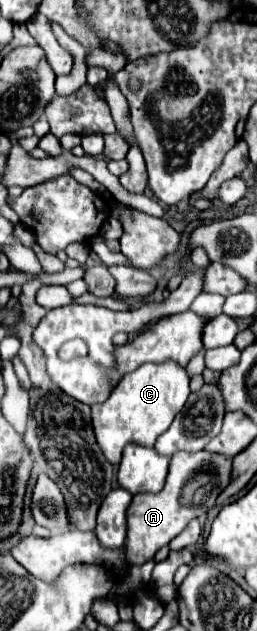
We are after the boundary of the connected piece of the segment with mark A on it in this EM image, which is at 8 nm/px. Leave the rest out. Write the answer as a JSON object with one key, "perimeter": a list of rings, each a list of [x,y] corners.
{"perimeter":[[[204,451],[200,453],[200,459],[194,461],[194,455],[186,455],[186,453],[174,453],[172,459],[170,459],[170,471],[168,471],[168,477],[166,477],[166,485],[160,493],[152,495],[152,493],[140,493],[140,495],[134,495],[130,507],[128,507],[128,517],[126,517],[126,561],[130,567],[134,565],[144,565],[146,561],[150,561],[156,551],[164,545],[168,545],[192,519],[200,517],[202,513],[208,513],[208,509],[214,505],[216,501],[216,495],[218,495],[218,489],[214,489],[210,495],[208,495],[208,501],[202,503],[202,505],[196,505],[196,507],[188,507],[188,505],[182,505],[182,489],[184,489],[184,483],[196,473],[200,471],[202,467],[208,467],[210,473],[216,477],[220,489],[224,489],[228,485],[228,477],[230,477],[230,467],[232,467],[232,461],[224,461],[224,457],[212,457],[212,455],[206,455]]]}

